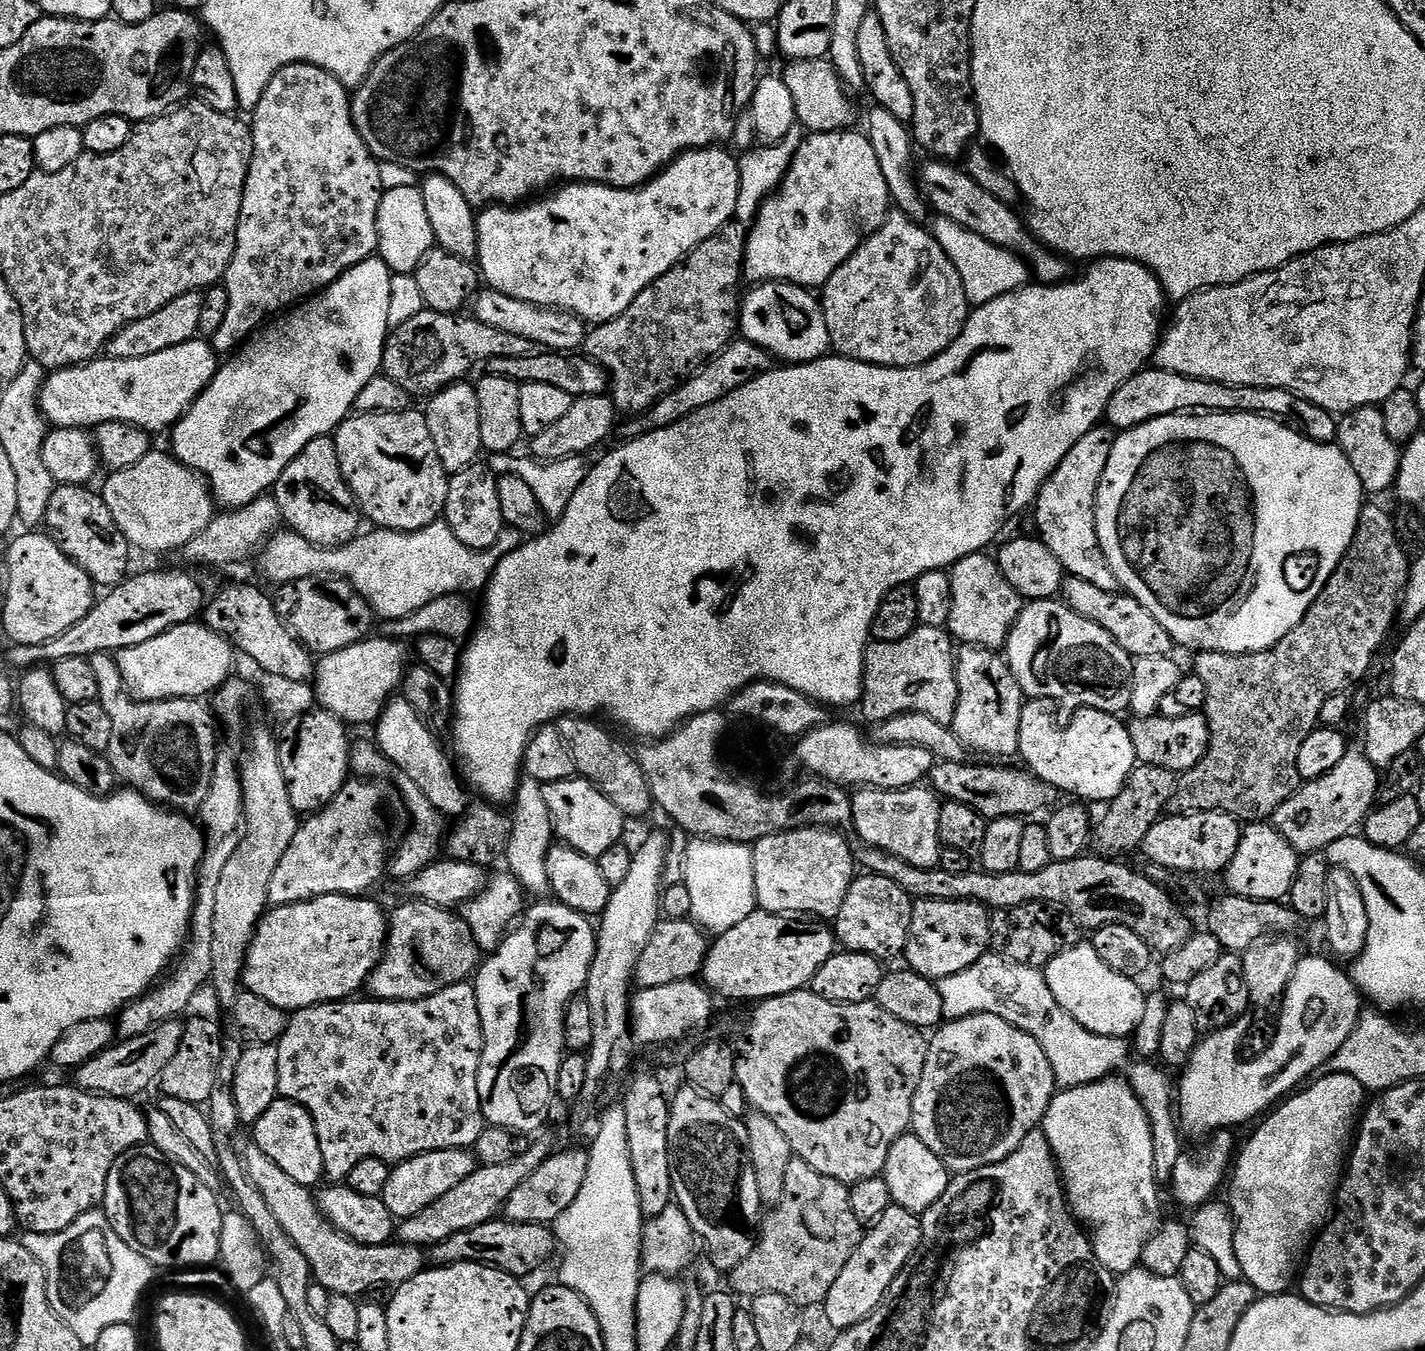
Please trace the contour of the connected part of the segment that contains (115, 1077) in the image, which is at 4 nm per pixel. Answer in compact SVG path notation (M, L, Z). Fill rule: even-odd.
M175 1019L154 1026L154 1030L146 1030L146 1034L138 1034L138 1038L121 1039L100 1056L95 1056L81 1068L75 1069L75 1087L83 1092L97 1092L100 1096L113 1096L119 1100L137 1098L151 1084L153 1087L159 1081L162 1070L166 1070L166 1065L173 1060L174 1054L178 1054L183 1033L184 1024Z

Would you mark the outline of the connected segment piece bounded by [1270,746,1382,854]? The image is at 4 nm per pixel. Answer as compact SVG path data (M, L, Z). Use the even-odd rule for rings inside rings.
M1349 747L1342 762L1330 774L1307 781L1285 804L1278 806L1270 824L1286 837L1297 853L1323 853L1330 842L1353 835L1363 825L1377 803L1381 779L1381 773L1368 760L1363 747Z

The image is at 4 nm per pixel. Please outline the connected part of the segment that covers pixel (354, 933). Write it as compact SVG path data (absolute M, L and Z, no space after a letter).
M343 894L316 896L312 900L303 900L297 904L281 904L273 907L271 910L265 911L264 917L260 919L260 925L256 928L256 936L252 939L252 945L248 951L248 962L242 977L243 987L249 992L258 994L258 998L266 998L266 1002L283 1008L289 1014L298 1011L300 1008L309 1008L310 1006L318 1006L319 1004L331 1004L355 997L359 993L356 991L359 988L363 989L367 985L376 965L384 957L384 944L388 940L388 916L374 901L368 899L372 898L345 896Z

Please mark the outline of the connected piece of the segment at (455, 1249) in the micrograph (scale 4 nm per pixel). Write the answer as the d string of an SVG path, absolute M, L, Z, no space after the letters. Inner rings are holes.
M497 1218L474 1226L470 1230L462 1230L462 1234L454 1234L454 1238L446 1238L446 1242L436 1245L431 1249L432 1256L437 1265L447 1266L450 1264L485 1264L491 1268L497 1268L503 1272L509 1272L510 1275L517 1278L525 1278L531 1272L536 1272L552 1256L552 1251L557 1251L558 1241L554 1235L553 1229L546 1224L523 1224L514 1222L507 1218Z

